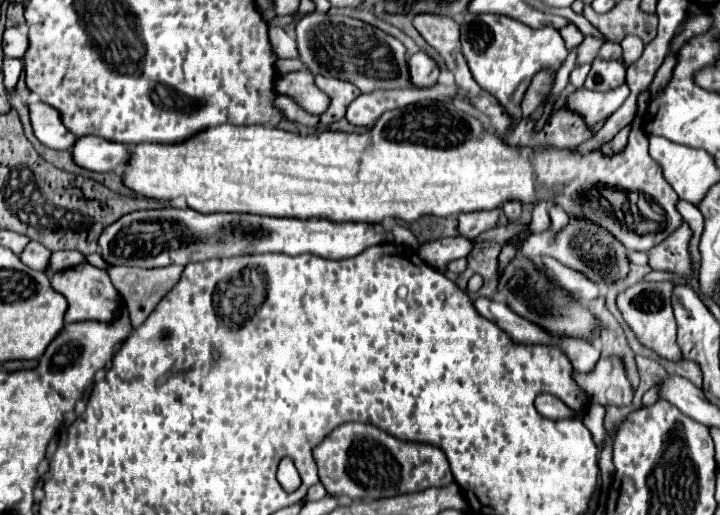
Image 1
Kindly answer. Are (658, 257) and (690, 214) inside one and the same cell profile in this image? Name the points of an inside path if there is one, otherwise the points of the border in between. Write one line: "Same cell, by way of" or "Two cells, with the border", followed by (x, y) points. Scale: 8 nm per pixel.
Two cells, with the border (683, 221), (687, 222), (691, 230), (693, 230), (690, 251), (695, 270), (697, 271)

